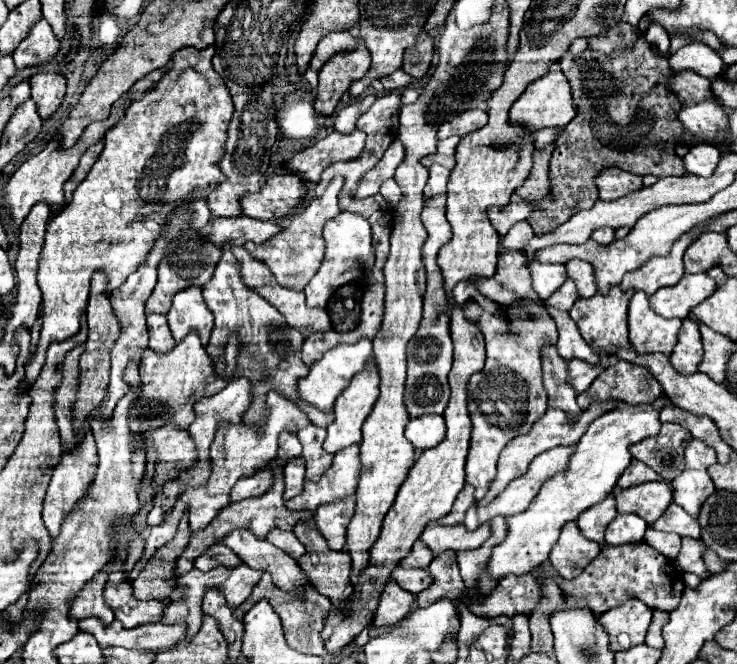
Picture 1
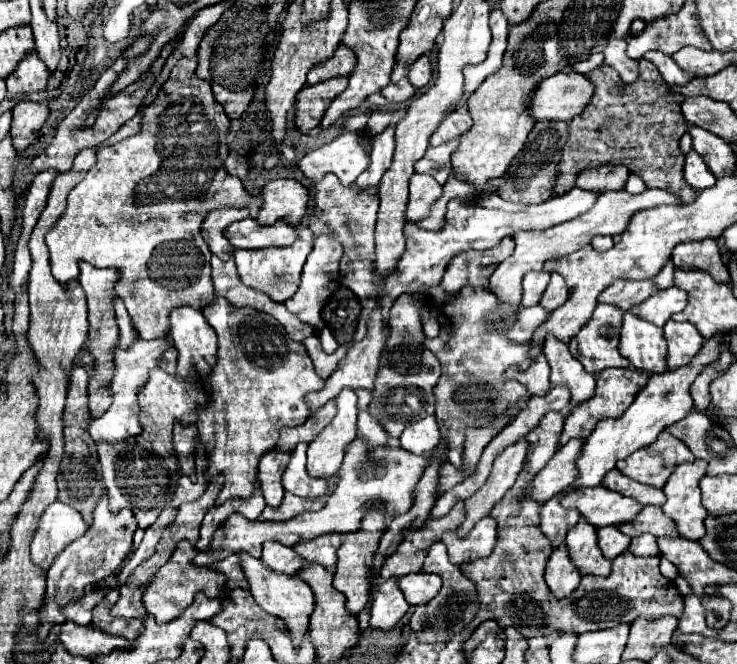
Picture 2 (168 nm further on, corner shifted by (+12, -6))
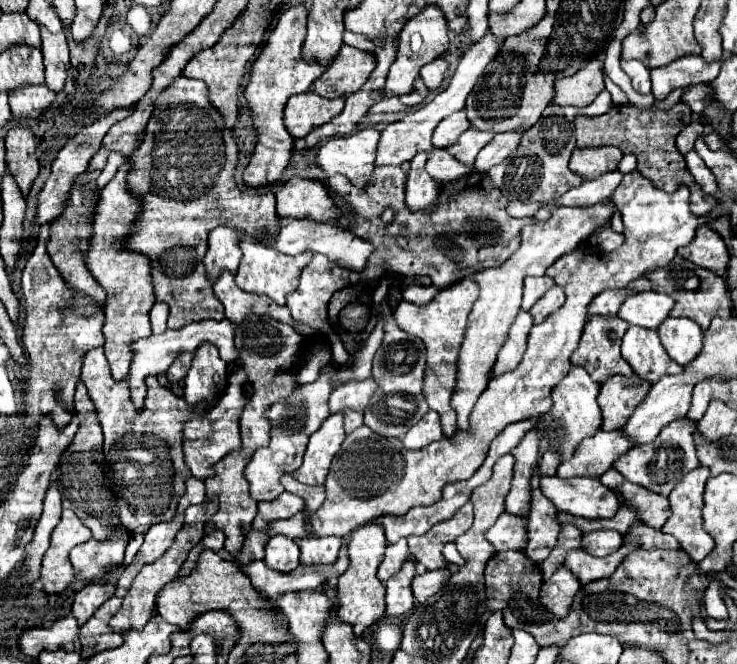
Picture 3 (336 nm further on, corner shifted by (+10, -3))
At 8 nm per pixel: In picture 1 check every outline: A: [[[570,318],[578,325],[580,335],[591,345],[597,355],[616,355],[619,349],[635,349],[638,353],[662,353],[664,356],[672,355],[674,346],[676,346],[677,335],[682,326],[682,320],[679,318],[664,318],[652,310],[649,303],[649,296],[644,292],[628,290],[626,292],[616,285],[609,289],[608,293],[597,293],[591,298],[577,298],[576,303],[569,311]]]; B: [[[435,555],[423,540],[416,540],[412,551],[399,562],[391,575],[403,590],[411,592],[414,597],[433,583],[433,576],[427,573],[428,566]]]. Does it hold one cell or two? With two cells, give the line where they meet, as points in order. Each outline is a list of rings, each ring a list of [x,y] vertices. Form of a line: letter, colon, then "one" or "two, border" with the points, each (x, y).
A: two, border (635, 291), (629, 301), (626, 320), (628, 339), (633, 348)
B: two, border (399, 566), (413, 568), (426, 570)

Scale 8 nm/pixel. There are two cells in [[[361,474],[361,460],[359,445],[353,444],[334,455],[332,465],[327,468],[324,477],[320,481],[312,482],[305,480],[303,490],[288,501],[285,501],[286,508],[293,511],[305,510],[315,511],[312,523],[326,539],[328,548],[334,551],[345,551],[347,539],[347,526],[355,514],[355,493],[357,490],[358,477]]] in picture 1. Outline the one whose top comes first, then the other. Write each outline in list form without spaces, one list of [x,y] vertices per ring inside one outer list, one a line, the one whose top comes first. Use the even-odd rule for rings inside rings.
[[[353,444],[334,455],[332,465],[320,481],[305,480],[299,496],[285,501],[285,506],[293,511],[316,511],[320,505],[354,496],[360,474],[359,445]]]
[[[355,497],[332,501],[320,505],[315,511],[312,523],[326,539],[328,548],[334,551],[345,551],[347,526],[355,514]]]

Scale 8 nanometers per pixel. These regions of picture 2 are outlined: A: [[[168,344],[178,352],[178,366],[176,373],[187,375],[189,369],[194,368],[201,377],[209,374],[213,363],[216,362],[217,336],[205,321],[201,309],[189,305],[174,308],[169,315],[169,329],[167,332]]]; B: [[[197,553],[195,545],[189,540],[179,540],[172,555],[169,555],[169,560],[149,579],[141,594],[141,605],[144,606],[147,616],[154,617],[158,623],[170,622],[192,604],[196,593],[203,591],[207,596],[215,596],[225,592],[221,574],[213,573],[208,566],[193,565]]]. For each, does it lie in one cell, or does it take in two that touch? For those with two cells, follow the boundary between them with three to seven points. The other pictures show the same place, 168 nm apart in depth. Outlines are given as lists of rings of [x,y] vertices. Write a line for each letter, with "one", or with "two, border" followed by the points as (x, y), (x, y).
A: one
B: one

